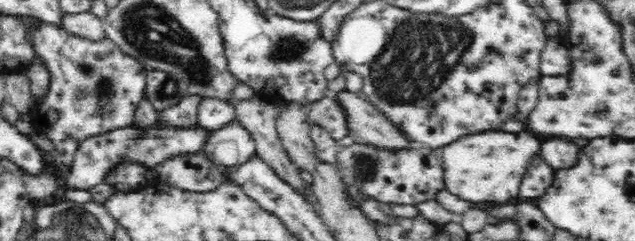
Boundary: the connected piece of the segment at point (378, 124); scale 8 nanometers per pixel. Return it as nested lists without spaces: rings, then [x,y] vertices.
[[[339,90],[332,97],[342,108],[348,127],[342,145],[362,142],[384,149],[397,150],[411,145],[387,116],[358,92]]]

